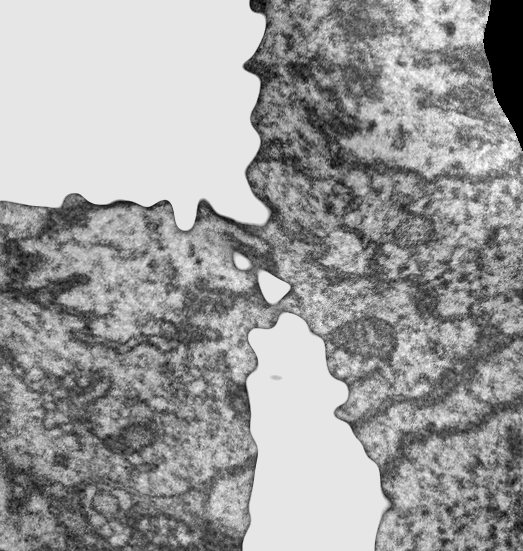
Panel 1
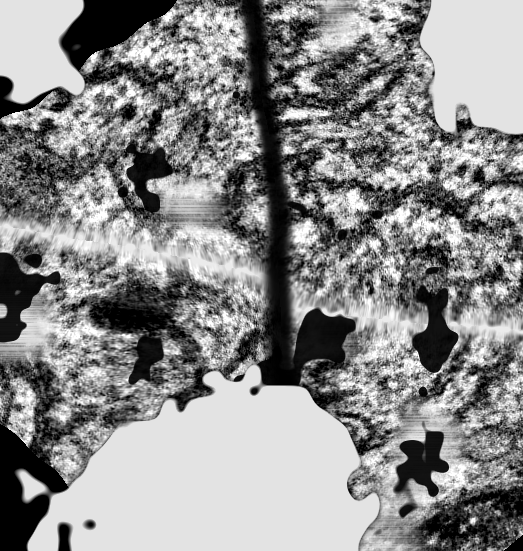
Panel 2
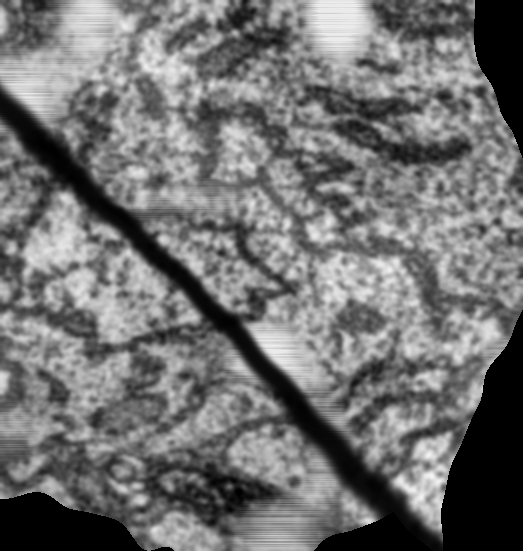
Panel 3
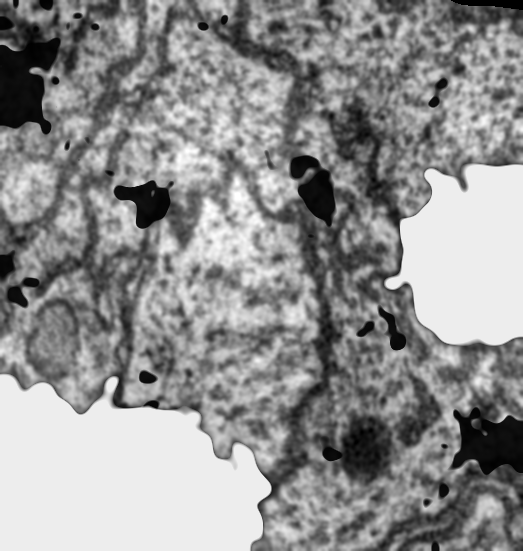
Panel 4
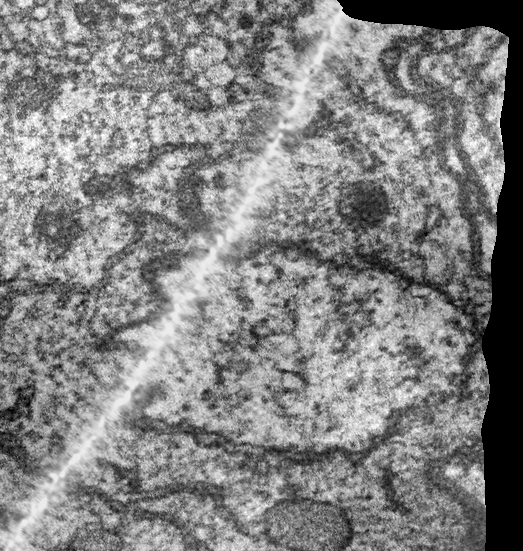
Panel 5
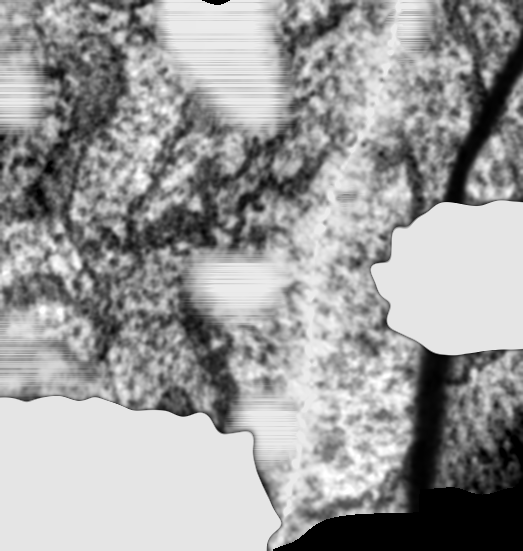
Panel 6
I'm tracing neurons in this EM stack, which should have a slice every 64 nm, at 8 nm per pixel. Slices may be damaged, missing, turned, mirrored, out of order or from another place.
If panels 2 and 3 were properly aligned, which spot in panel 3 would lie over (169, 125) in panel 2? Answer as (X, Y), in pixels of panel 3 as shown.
(211, 32)

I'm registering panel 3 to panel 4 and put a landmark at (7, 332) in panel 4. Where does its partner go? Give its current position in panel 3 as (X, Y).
(113, 457)

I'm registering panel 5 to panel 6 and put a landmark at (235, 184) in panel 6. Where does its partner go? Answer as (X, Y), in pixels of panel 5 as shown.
(138, 245)

